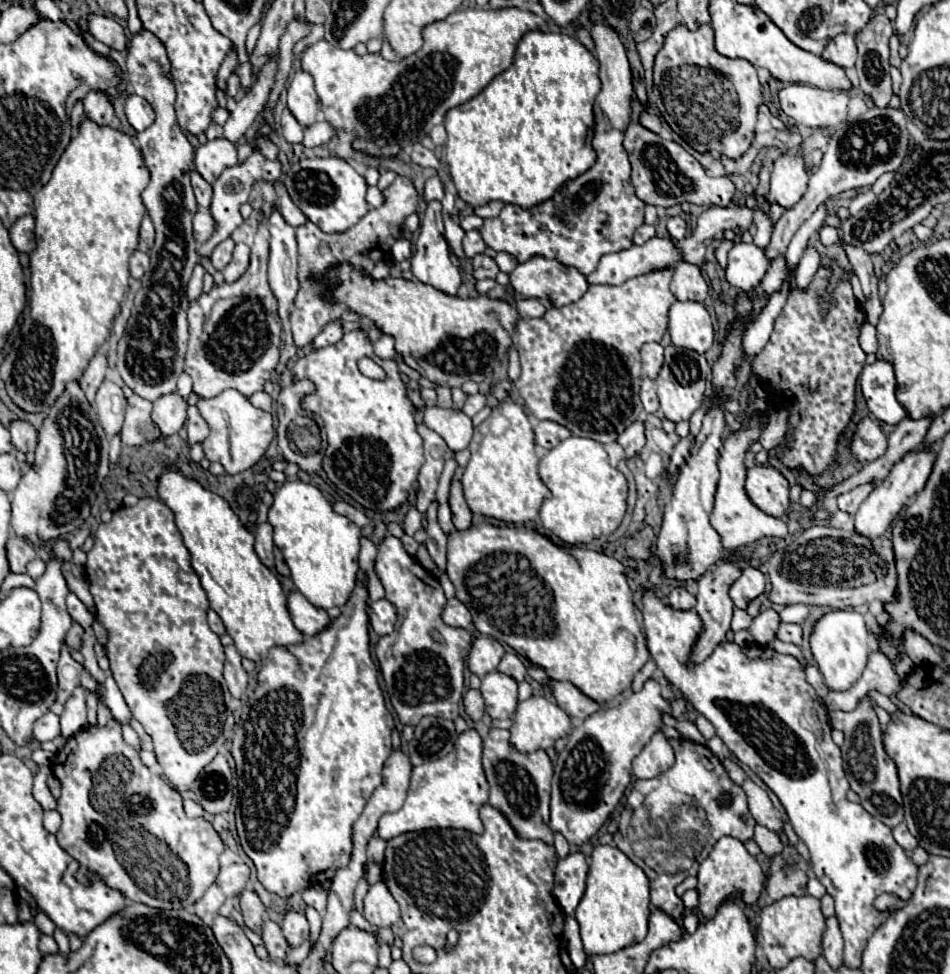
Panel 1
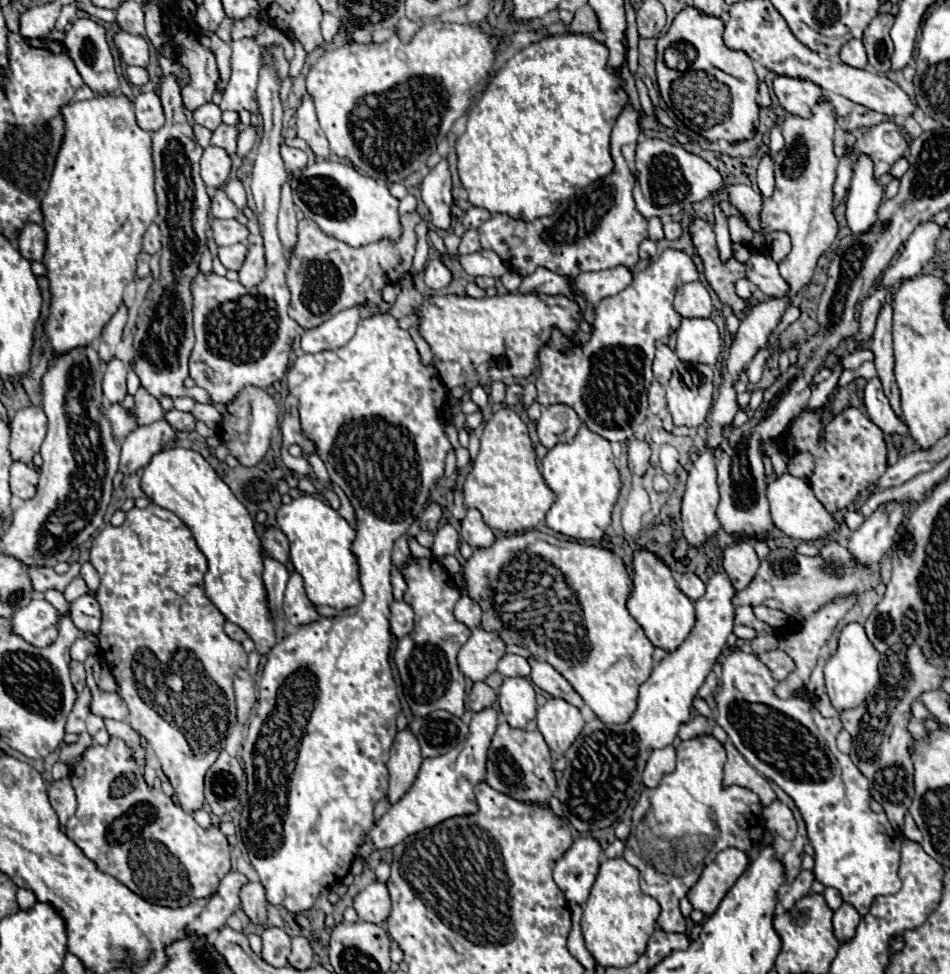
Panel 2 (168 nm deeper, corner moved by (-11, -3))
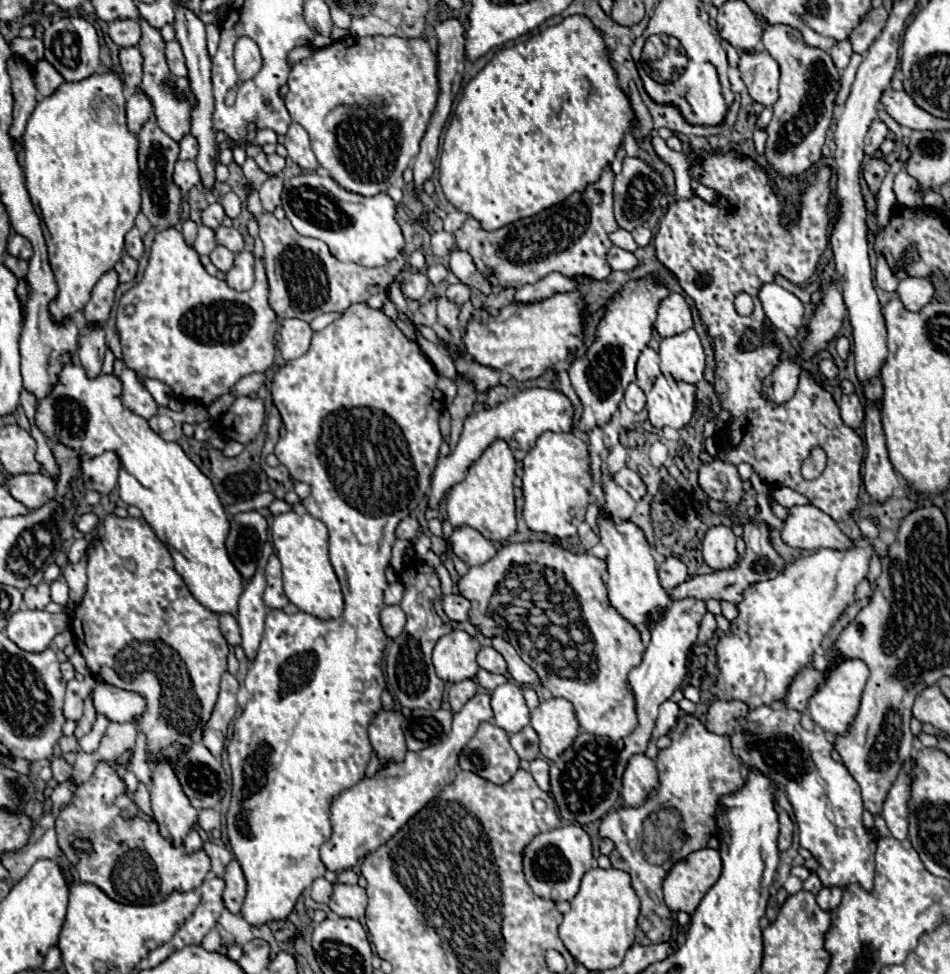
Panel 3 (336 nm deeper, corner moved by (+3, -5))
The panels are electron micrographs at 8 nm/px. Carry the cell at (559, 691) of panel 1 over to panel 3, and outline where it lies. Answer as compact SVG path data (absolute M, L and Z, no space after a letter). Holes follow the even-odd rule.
M492 636L492 648L498 650L498 652L504 656L504 660L506 660L506 664L508 664L508 672L510 672L510 676L512 676L518 684L538 682L536 672L534 672L528 664L522 662L522 658L518 656L518 652L512 648L510 642L506 642L504 638Z

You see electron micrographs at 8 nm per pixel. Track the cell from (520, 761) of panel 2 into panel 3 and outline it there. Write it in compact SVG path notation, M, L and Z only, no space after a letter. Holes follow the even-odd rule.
M482 722L476 730L476 734L472 736L472 740L464 746L464 750L460 752L458 758L458 766L462 770L470 770L494 784L506 784L518 770L518 754L514 752L514 748L510 746L508 734L504 730L500 730L498 726L490 724L490 722Z

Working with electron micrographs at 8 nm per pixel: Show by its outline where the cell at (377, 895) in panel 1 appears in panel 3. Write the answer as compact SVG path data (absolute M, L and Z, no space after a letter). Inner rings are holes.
M334 882L334 884L332 884L332 896L330 896L328 908L330 908L334 914L344 916L344 918L362 920L362 918L364 918L366 904L368 904L366 892L364 892L364 888L360 888L358 884L356 884L356 886L340 884L340 882Z

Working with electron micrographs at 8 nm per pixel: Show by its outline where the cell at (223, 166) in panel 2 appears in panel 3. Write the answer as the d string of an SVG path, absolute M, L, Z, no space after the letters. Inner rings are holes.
M194 160L176 162L172 180L174 180L174 182L176 182L176 186L180 186L180 190L186 194L192 186L196 186L196 184L200 182L200 174L198 174L196 162L194 162Z

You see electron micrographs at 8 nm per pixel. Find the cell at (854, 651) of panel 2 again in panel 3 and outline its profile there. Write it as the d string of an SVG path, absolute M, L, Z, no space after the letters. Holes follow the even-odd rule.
M838 660L836 668L828 672L826 676L826 684L818 688L810 700L808 710L810 710L810 718L814 720L814 724L820 726L824 732L848 734L854 722L854 716L856 716L856 710L860 706L860 696L866 686L868 674L870 674L868 666L862 660Z

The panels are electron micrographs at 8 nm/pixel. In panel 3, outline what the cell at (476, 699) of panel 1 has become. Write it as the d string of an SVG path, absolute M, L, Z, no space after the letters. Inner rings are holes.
M462 680L462 682L452 684L448 690L450 710L456 714L476 692L478 692L478 684L474 680Z

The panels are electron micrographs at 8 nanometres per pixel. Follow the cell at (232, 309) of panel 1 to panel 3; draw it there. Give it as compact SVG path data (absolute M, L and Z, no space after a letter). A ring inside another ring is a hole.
M176 228L160 230L154 238L148 268L138 284L122 294L116 326L122 340L122 360L128 368L142 376L156 378L172 388L174 398L182 402L202 402L210 406L224 392L252 372L266 372L274 364L276 354L276 314L268 304L268 282L264 262L256 260L256 280L250 292L236 292L226 282L210 276L192 246L184 242L182 232ZM134 306L134 314L126 316L124 308Z

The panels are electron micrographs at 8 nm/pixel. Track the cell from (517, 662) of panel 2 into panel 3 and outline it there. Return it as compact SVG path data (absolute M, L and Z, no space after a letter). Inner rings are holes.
M480 648L480 652L478 652L478 658L476 658L476 662L478 662L478 666L480 668L484 668L484 670L488 670L488 672L494 672L494 674L508 674L506 672L506 662L504 662L504 658L494 650L494 648Z

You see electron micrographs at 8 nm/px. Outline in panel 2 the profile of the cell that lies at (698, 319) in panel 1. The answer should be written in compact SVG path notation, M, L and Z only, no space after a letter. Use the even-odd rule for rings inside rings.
M684 318L676 336L676 354L682 362L704 362L710 366L718 362L722 338L710 318Z

